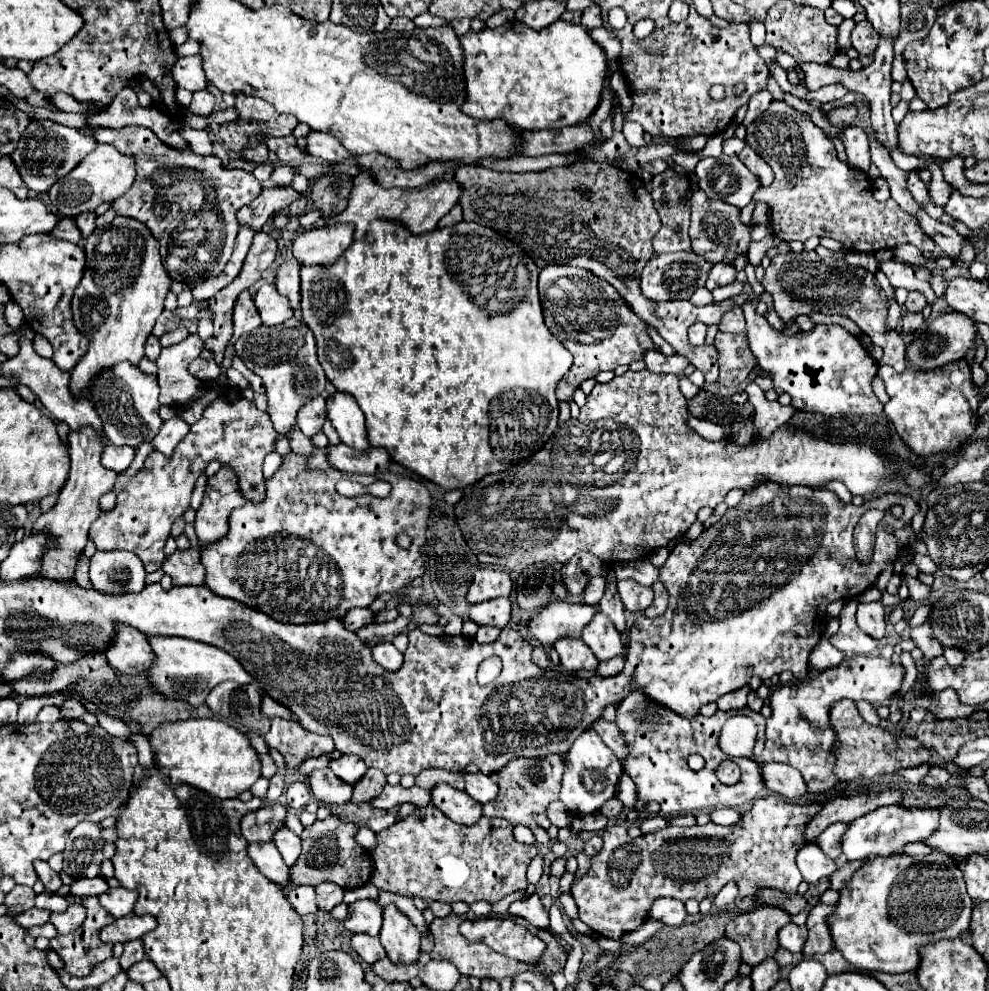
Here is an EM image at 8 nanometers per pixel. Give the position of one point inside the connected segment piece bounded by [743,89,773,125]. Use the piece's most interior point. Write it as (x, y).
(760, 102)

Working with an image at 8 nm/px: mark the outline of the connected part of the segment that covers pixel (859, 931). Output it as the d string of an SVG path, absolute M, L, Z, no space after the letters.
M931 853L925 857L893 855L873 857L863 863L861 869L849 881L849 887L839 891L839 901L827 925L831 931L833 947L857 969L883 971L883 973L907 973L919 967L919 947L935 943L939 939L959 937L971 921L973 901L967 895L963 873L945 853Z

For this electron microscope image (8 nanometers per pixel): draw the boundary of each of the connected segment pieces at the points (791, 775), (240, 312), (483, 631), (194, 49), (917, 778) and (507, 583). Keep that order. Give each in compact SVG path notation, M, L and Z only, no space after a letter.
M767 763L763 765L763 779L765 787L773 793L779 793L789 799L803 797L807 793L805 781L801 779L801 773L797 769L783 765L783 763Z
M243 291L235 303L235 313L233 313L234 333L229 345L234 345L241 336L241 333L249 333L261 325L259 311L253 303L253 297L249 291Z
M479 627L477 629L477 633L475 633L475 639L479 641L479 643L491 643L491 641L495 641L497 637L499 637L499 633L501 633L501 629L499 627Z
M189 39L187 43L183 43L183 45L179 45L179 47L175 49L177 57L185 57L185 55L197 55L199 51L201 51L201 45L197 45L197 41L193 41L193 39Z
M923 764L914 768L902 769L898 773L905 778L905 780L912 784L922 783L927 773L929 773L930 766Z
M477 569L475 579L467 591L467 601L475 605L497 597L507 597L511 591L513 591L513 581L509 573L501 569Z

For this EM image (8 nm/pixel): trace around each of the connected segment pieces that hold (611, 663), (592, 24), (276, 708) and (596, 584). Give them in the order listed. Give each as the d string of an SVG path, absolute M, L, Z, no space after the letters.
M615 657L615 659L609 659L609 661L601 661L601 663L597 665L597 671L595 671L595 673L601 675L601 677L617 675L617 673L621 673L623 663L625 663L625 659L621 659L621 657Z
M591 5L591 7L587 7L587 9L583 11L583 15L581 15L581 25L587 27L587 29L597 29L597 27L603 25L603 21L601 21L601 11L599 11L597 5Z
M263 697L263 707L261 707L261 711L269 717L269 719L273 719L273 717L283 717L283 719L293 719L293 715L289 713L289 709L285 709L283 705L279 705L279 703L275 703L271 697Z
M593 577L593 579L589 579L589 583L585 587L585 593L583 593L585 599L583 601L587 605L597 605L599 599L603 597L603 593L605 593L605 579L603 577Z

